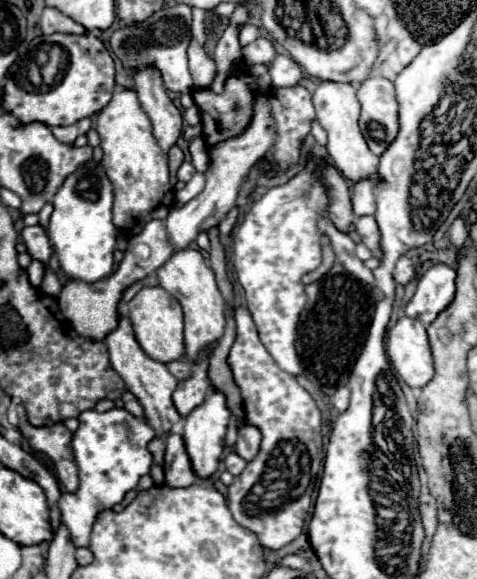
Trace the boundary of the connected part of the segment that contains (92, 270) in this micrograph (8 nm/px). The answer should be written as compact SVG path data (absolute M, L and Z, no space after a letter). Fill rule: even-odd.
M90 160L78 166L74 174L66 176L66 182L54 196L54 212L50 216L48 238L58 254L60 266L68 278L98 282L112 272L114 244L118 230L112 224L112 184L106 178L102 164Z

